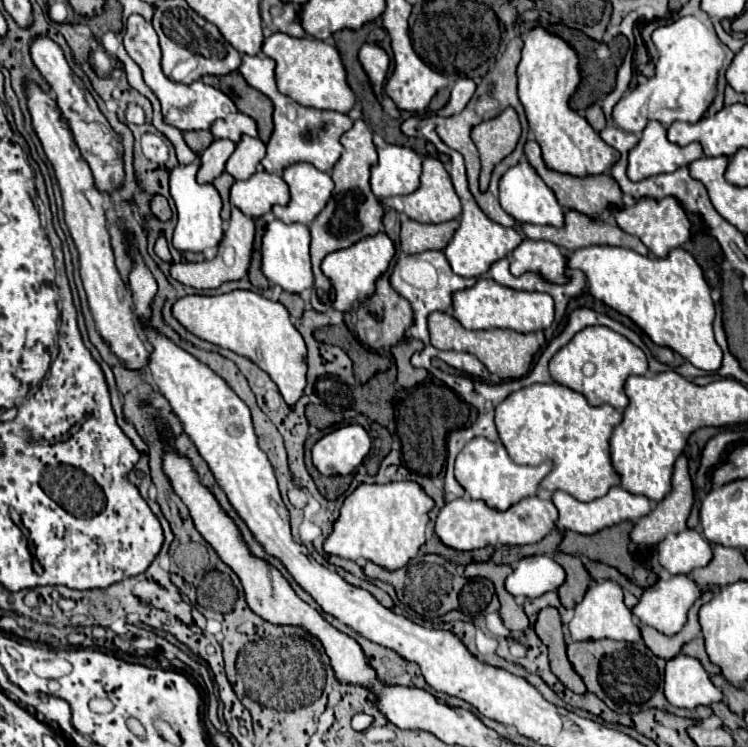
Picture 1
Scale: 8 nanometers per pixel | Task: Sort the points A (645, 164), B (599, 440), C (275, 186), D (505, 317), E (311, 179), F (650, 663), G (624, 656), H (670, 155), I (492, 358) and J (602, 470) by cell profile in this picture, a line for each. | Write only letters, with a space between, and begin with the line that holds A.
A H
B J
C
D
E
F G
I

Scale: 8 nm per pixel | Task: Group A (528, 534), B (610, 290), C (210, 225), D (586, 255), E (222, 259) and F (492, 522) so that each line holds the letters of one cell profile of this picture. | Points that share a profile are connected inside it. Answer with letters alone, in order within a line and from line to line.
A F
B D
C
E

